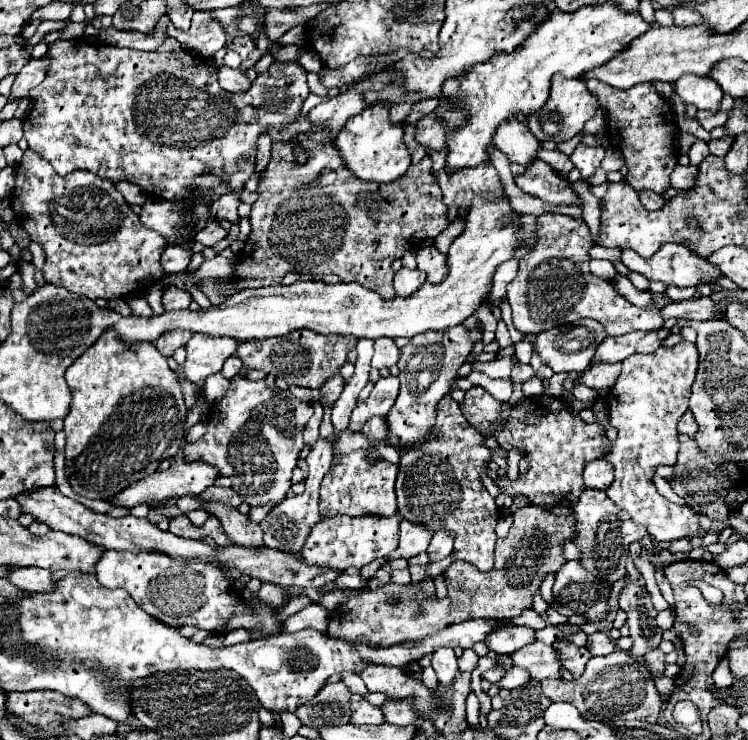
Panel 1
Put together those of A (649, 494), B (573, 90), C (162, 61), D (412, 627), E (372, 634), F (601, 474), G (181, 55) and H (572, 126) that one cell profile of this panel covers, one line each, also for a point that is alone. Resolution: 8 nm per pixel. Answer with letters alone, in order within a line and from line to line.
A
B H
C G
D E
F

